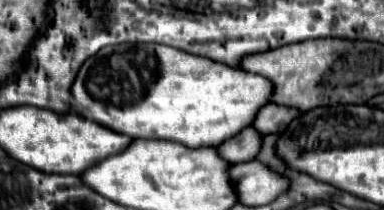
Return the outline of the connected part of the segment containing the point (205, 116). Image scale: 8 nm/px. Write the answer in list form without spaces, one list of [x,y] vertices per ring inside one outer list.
[[[117,44],[105,46],[85,60],[71,88],[75,110],[129,138],[163,138],[175,140],[189,148],[219,146],[243,128],[251,126],[257,112],[269,102],[273,84],[265,76],[243,72],[203,56],[195,56],[165,44]]]

